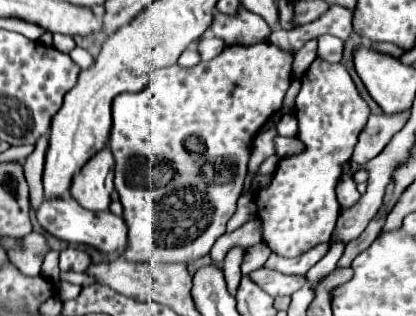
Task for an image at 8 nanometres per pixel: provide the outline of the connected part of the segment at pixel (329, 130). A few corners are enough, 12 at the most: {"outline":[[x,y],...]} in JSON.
{"outline":[[315,60],[295,106],[305,150],[255,194],[263,242],[329,242],[335,186],[369,106]]}

